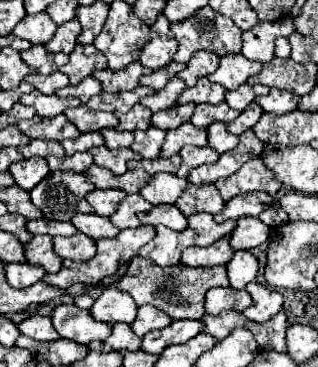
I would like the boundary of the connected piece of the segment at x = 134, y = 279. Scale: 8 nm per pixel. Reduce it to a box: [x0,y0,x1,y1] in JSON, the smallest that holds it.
[116,257,228,319]

